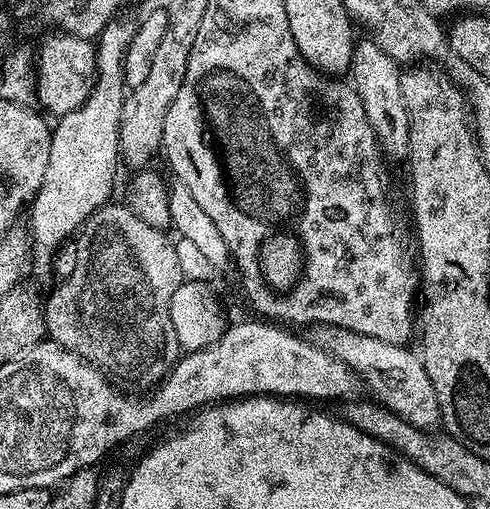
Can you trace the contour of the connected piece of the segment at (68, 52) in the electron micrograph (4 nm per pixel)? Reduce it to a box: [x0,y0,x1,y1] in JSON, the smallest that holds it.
[37,33,97,117]

